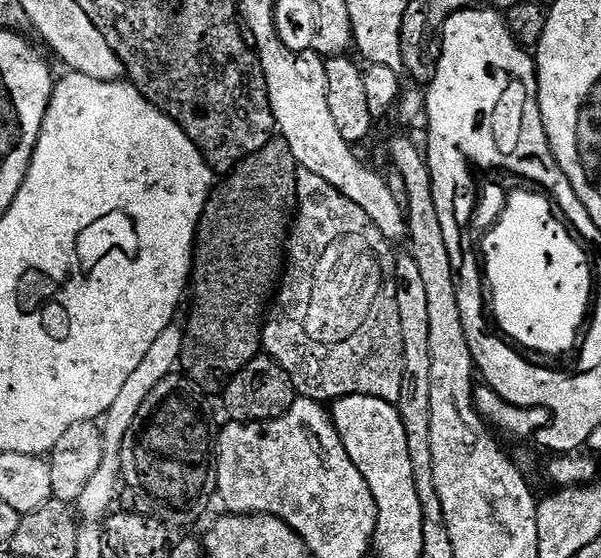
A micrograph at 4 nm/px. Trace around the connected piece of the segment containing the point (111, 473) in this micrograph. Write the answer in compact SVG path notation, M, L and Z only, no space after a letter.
M153 347L149 350L149 354L145 354L143 364L137 366L137 370L133 370L133 374L129 377L129 382L125 382L125 387L122 388L121 394L117 394L117 399L113 401L113 406L109 406L107 415L102 417L103 457L101 458L101 466L97 466L97 474L93 474L93 478L89 478L85 490L81 490L77 501L78 515L84 521L86 521L85 519L100 519L99 521L102 521L112 511L111 503L115 500L115 491L118 490L119 484L121 485L123 443L133 426L133 418L137 418L137 410L141 410L141 402L145 402L149 390L153 390L153 386L165 379L169 374L167 356L159 351L158 347Z

